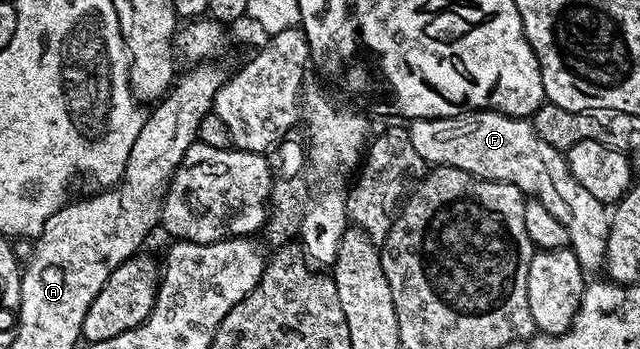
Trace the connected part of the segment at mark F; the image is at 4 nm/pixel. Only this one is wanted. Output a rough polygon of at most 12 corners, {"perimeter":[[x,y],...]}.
{"perimeter":[[498,110],[412,118],[424,163],[513,184],[565,224],[587,276],[607,265],[608,203],[564,151]]}

